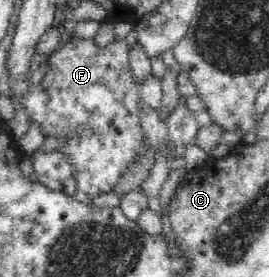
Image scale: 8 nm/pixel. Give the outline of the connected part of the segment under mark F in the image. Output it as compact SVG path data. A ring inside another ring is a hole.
M74 35L62 48L42 59L49 62L49 70L45 72L39 85L32 87L21 102L25 105L30 120L40 124L45 136L57 136L65 140L58 150L74 166L78 190L90 197L109 194L141 152L143 136L146 136L141 127L143 108L149 106L151 110L161 112L162 82L152 73L143 82L137 82L133 78L129 63L129 44L126 39L114 39L109 45L101 47L94 39L83 39Z

